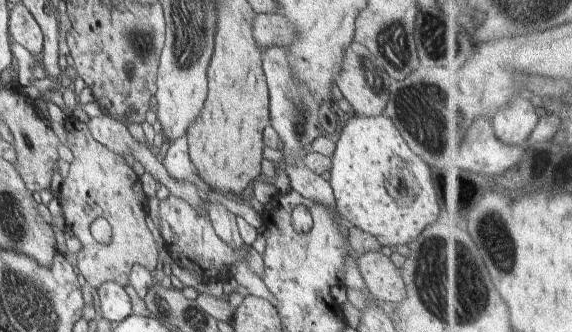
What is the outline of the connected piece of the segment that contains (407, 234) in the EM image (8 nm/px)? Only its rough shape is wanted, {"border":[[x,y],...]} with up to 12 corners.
{"border":[[352,114],[329,183],[341,217],[409,245],[440,207],[390,117]]}

